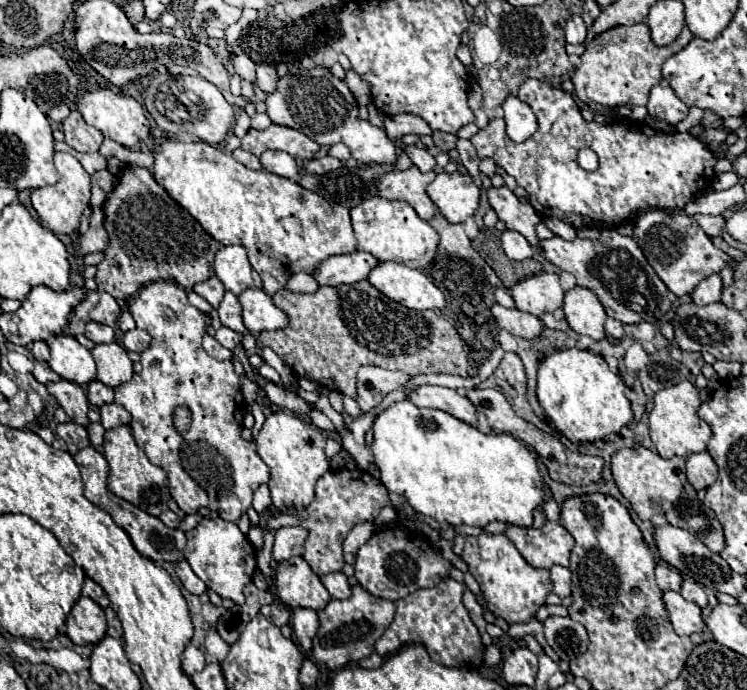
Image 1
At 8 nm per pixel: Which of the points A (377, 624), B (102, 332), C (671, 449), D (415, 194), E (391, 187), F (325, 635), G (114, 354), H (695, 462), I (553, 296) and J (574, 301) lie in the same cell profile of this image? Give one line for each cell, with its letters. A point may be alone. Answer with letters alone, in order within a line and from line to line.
A F
B
C
D E
G
H
I
J

